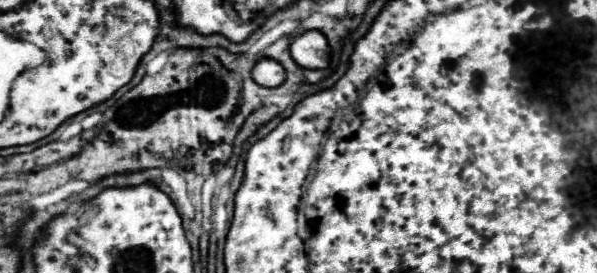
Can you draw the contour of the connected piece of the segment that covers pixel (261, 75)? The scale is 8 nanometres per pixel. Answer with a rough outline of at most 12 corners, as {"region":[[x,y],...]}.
{"region":[[261,59],[251,69],[263,87],[285,81],[285,69],[273,59]]}

